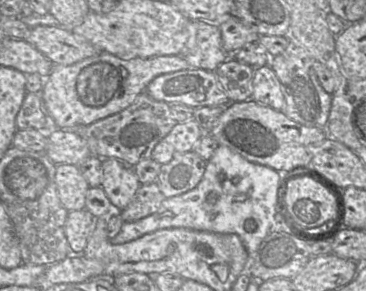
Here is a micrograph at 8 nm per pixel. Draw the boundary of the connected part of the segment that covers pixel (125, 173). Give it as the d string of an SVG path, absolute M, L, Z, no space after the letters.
M102 158L102 184L115 212L125 209L134 198L140 183L131 166L115 158Z

